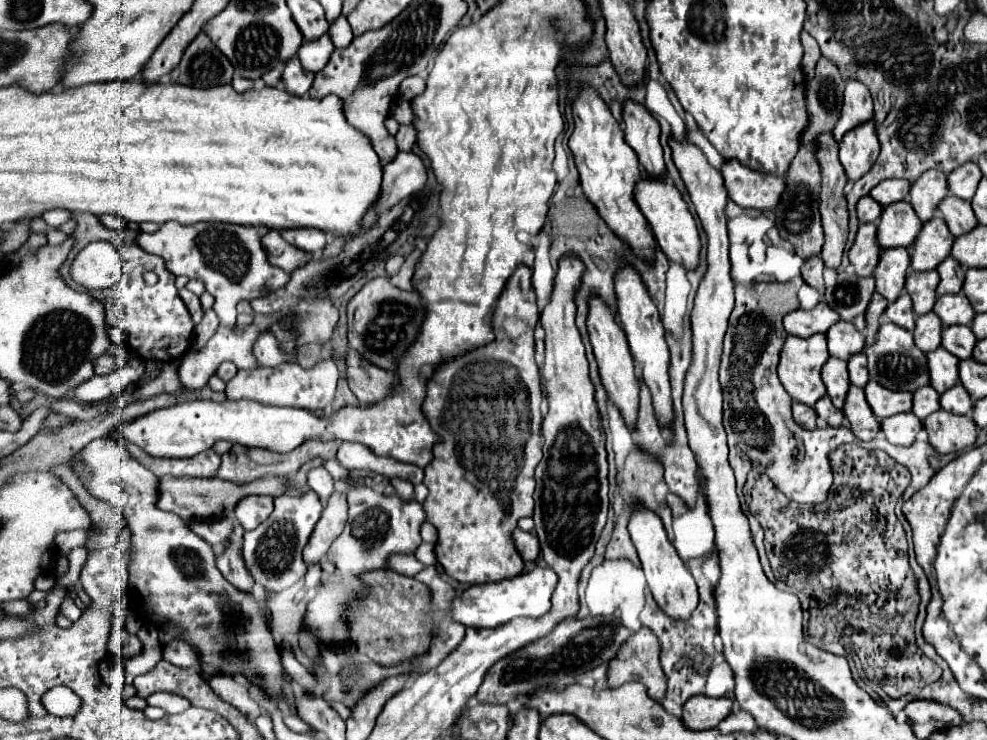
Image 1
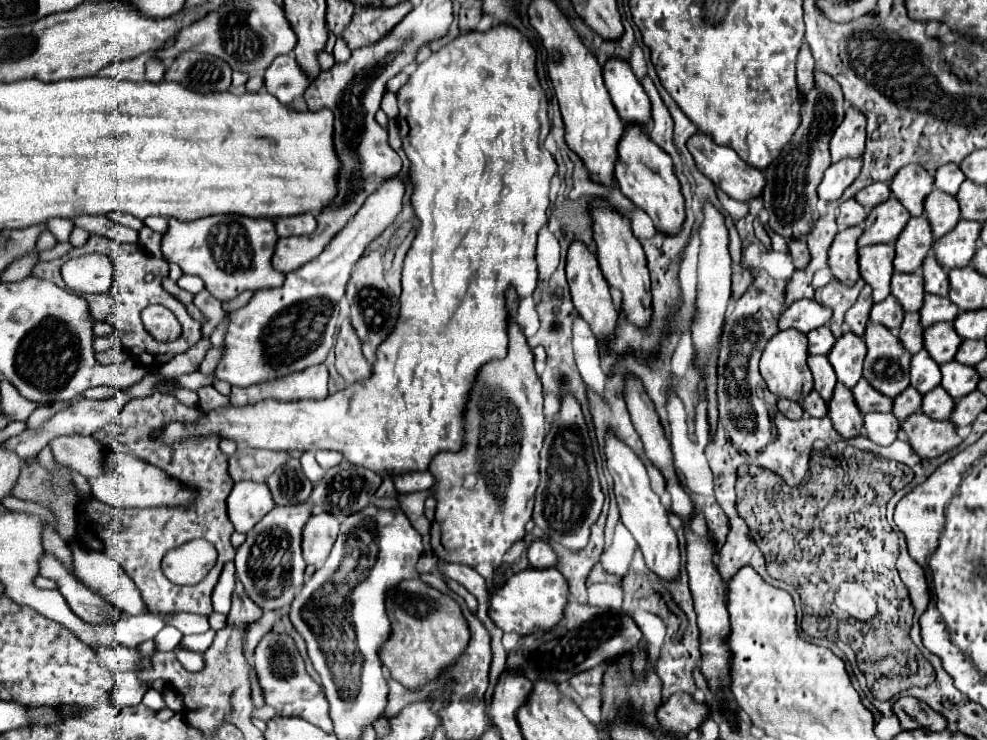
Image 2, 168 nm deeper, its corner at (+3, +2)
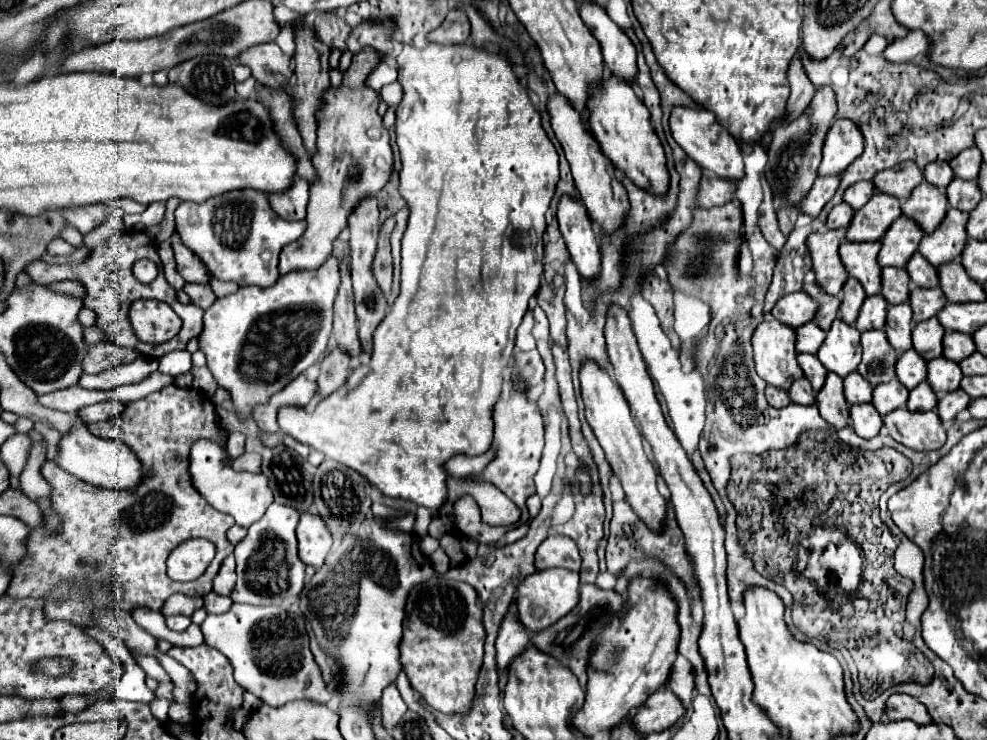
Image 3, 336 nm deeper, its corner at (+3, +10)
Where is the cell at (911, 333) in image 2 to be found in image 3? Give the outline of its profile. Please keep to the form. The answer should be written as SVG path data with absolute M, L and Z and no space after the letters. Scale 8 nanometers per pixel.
M901 303L901 305L893 305L887 311L887 323L885 323L885 333L889 337L889 343L897 349L897 351L907 351L913 347L911 341L911 307L909 303Z

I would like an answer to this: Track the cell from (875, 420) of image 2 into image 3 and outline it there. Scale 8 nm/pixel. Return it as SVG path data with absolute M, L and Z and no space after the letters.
M871 403L853 405L851 407L851 421L853 421L857 435L863 439L871 439L871 437L879 435L881 427L883 427L883 415Z

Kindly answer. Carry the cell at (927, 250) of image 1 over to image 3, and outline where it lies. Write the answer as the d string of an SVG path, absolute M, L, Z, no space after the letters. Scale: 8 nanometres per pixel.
M899 217L883 235L881 251L879 251L879 265L887 267L903 267L907 265L907 257L917 251L919 241L923 237L923 229L919 229L917 221L911 221L911 217Z

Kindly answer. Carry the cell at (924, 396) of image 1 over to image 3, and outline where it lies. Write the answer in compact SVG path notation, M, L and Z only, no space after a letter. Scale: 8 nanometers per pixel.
M897 379L877 385L873 391L873 405L881 415L891 413L893 409L905 407L909 397L909 389L903 389L903 385L899 385Z

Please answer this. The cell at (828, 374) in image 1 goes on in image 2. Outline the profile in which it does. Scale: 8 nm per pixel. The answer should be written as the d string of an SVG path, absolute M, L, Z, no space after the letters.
M809 357L807 365L809 365L813 379L815 379L815 391L823 397L823 401L829 401L831 393L835 389L835 383L837 383L831 363L825 357Z

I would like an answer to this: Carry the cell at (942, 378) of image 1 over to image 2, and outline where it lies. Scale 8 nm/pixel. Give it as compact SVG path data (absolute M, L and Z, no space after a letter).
M919 351L911 357L911 387L915 387L921 395L935 389L939 385L939 365L927 357L927 351Z

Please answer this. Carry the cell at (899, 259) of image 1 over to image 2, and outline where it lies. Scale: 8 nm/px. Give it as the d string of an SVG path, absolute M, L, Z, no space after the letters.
M869 245L859 247L859 273L861 279L871 285L873 289L873 301L879 303L891 293L891 261L895 257L893 245Z

